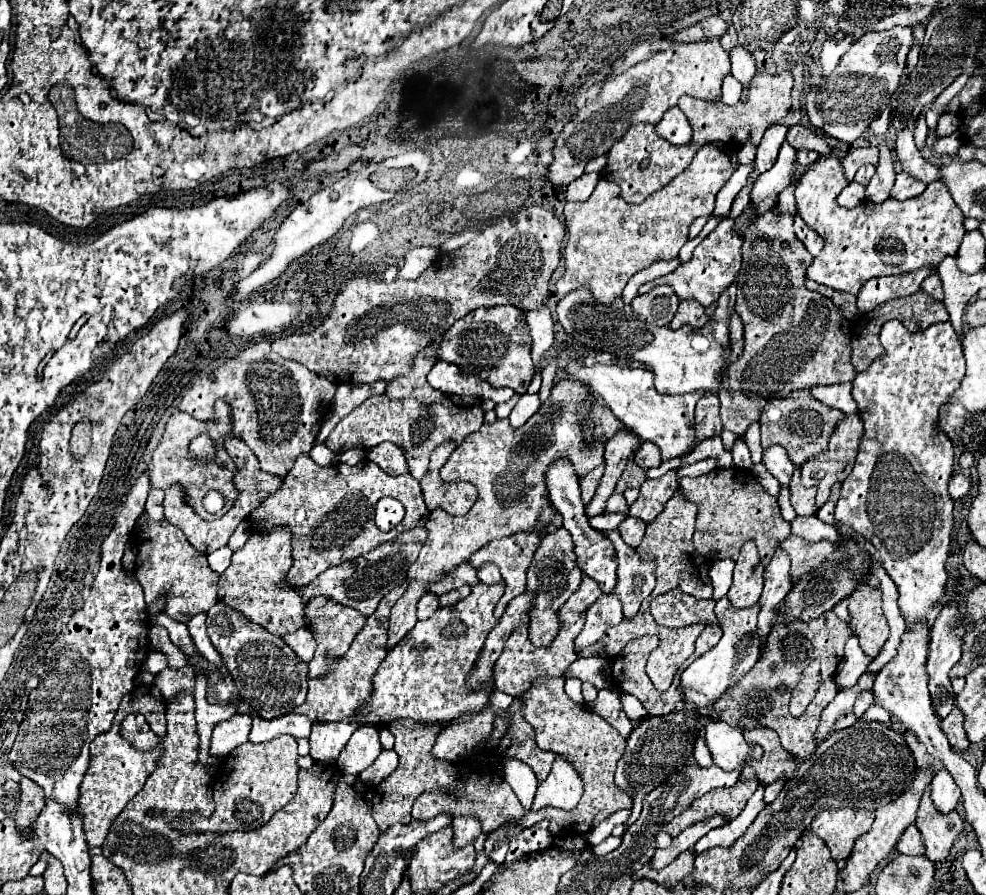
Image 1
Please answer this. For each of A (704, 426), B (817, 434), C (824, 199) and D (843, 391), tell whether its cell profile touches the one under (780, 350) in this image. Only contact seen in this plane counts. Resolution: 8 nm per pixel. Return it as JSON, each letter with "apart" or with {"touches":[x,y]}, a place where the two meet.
{"A":{"touches":[719,411]},"B":{"touches":[781,397]},"C":{"touches":[794,200]},"D":{"touches":[830,383]}}

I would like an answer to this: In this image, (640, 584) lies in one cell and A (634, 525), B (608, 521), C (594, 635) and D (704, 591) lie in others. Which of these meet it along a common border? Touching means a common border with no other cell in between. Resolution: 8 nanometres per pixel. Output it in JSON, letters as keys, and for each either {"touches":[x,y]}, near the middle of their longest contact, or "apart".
{"A":{"touches":[624,540]},"B":{"touches":[610,530]},"C":{"touches":[620,602]},"D":{"touches":[654,571]}}

